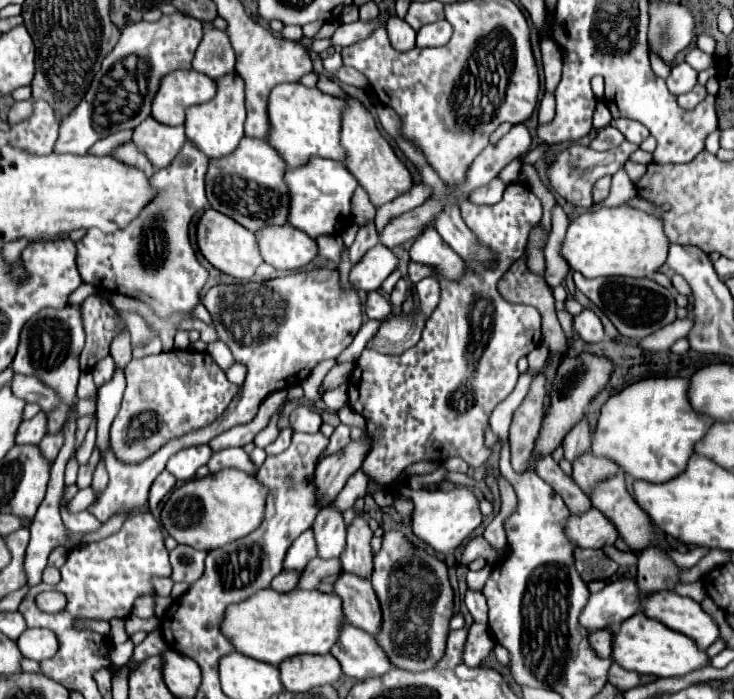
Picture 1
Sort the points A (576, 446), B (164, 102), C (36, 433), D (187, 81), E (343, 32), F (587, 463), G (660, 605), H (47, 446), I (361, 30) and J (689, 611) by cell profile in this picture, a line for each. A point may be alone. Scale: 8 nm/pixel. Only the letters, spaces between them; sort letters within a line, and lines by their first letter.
A
B D
C
E I
F
G J
H

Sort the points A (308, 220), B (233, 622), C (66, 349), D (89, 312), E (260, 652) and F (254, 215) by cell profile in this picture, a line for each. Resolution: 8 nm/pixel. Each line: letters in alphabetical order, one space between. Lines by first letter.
A
B E
C
D
F

